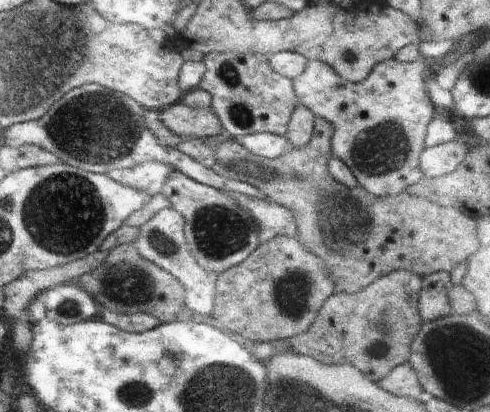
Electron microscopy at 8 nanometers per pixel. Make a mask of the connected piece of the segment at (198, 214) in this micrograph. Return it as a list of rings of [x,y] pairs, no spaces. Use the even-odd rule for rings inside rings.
[[[172,170],[162,186],[162,196],[168,200],[170,207],[177,210],[184,223],[184,236],[188,242],[188,248],[198,260],[198,264],[208,272],[224,272],[230,266],[236,266],[248,258],[259,245],[258,226],[254,216],[246,212],[246,208],[240,205],[226,192],[214,187],[200,184],[192,178],[184,176],[181,172]]]

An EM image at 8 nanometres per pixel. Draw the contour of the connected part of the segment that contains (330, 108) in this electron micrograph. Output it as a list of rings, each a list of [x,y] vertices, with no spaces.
[[[424,56],[414,62],[381,62],[360,84],[348,84],[324,62],[314,61],[292,80],[294,92],[316,116],[334,124],[332,154],[342,158],[358,184],[374,196],[398,196],[422,180],[418,156],[424,148],[426,128],[434,118],[434,106],[424,82],[430,74]]]

